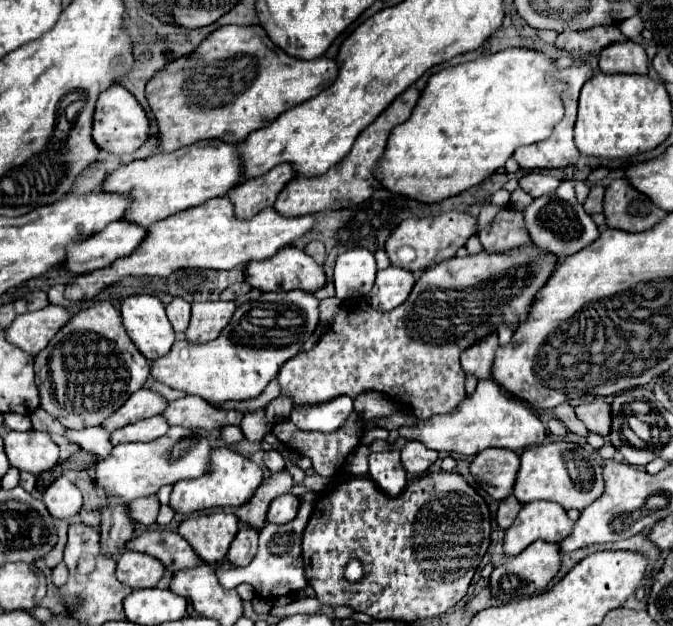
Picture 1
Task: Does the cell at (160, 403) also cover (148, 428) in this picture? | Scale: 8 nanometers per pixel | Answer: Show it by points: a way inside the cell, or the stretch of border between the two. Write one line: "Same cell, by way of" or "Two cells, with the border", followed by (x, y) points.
Two cells, with the border (110, 434), (121, 427), (141, 421), (141, 419), (148, 419), (149, 417), (161, 414)

